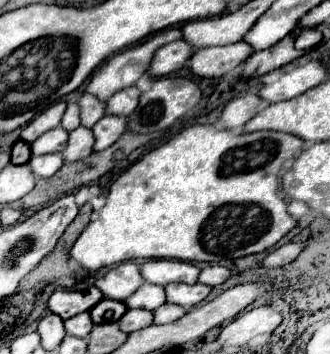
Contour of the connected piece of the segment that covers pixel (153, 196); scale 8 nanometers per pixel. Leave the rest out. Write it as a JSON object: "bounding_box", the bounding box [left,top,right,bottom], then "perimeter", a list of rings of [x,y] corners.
{"bounding_box":[71,126,303,270],"perimeter":[[[189,126],[165,144],[147,152],[129,170],[125,170],[107,194],[107,202],[97,220],[81,232],[71,258],[85,270],[99,270],[135,258],[171,258],[183,262],[221,262],[225,258],[243,258],[265,252],[293,230],[295,220],[287,214],[287,202],[277,196],[277,174],[281,164],[303,148],[303,140],[285,132],[235,134],[213,126]]]}

